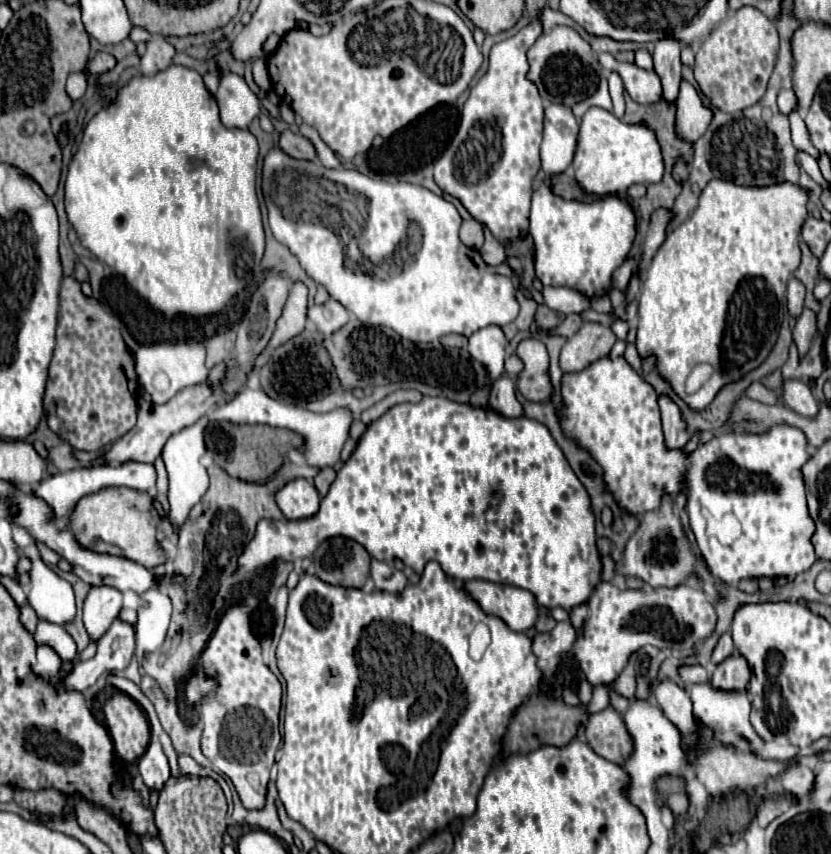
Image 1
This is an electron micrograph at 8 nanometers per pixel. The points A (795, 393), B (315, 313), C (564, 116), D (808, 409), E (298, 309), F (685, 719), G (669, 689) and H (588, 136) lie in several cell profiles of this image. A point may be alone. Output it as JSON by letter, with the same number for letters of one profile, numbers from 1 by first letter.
{"A":1,"B":2,"C":3,"D":1,"E":4,"F":5,"G":5,"H":6}

